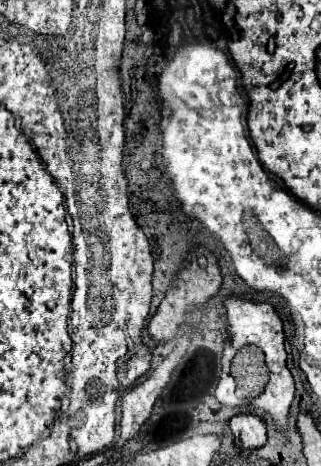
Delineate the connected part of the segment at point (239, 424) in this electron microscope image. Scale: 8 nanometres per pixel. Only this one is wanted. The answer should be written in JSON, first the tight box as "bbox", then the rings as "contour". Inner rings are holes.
{"bbox":[230,414,266,450],"contour":[[[236,414],[230,420],[236,446],[254,450],[266,442],[266,424],[260,416],[254,414]]]}

